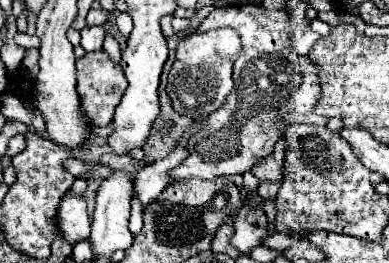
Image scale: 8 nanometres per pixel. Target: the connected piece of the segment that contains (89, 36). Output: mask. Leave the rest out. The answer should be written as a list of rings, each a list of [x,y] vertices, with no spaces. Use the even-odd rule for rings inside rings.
[[[103,26],[83,28],[81,30],[81,46],[85,48],[85,52],[89,52],[89,50],[101,50],[101,46],[103,46],[103,34],[105,34]]]

